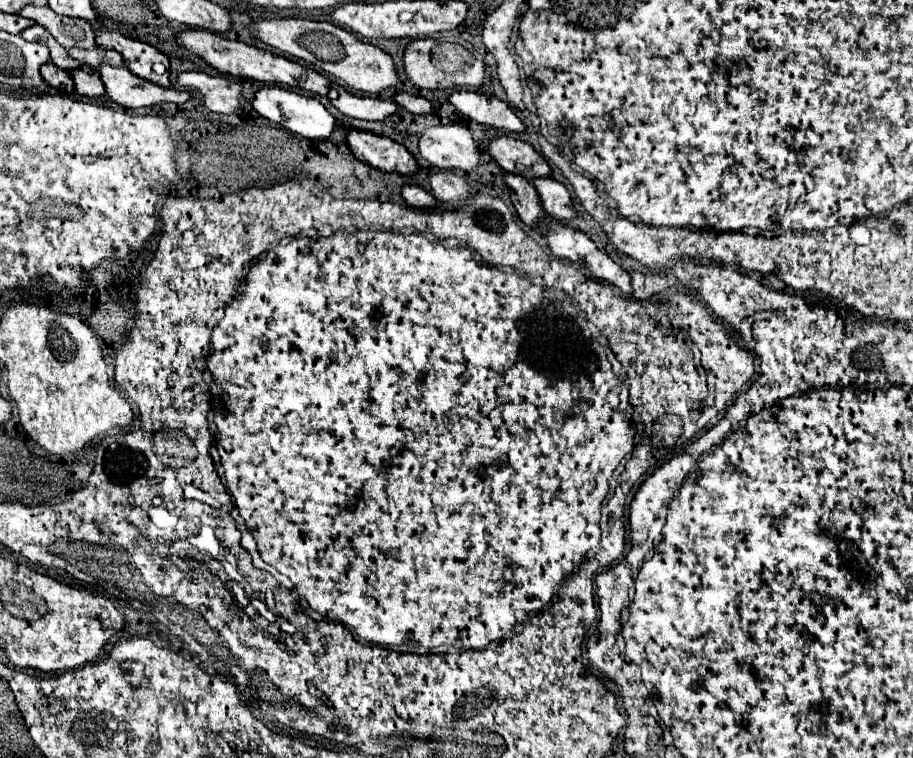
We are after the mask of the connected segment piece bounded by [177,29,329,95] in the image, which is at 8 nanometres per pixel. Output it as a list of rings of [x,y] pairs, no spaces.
[[[185,31],[177,35],[177,43],[187,47],[191,53],[199,55],[203,61],[207,61],[211,67],[215,67],[221,73],[229,73],[235,77],[249,77],[249,79],[257,79],[263,83],[281,83],[281,85],[289,85],[289,87],[301,87],[319,95],[325,95],[329,89],[329,81],[319,75],[317,71],[305,69],[303,65],[281,57],[281,55],[273,55],[269,51],[263,51],[255,45],[245,45],[241,41],[229,41],[219,37],[217,33],[209,33],[209,31]]]

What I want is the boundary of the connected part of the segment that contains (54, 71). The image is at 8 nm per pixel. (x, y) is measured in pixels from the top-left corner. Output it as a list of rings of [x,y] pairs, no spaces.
[[[47,63],[41,67],[41,77],[55,89],[63,91],[63,93],[75,93],[75,85],[73,85],[73,79],[69,75],[69,71],[65,69],[57,69],[57,65],[53,63]]]

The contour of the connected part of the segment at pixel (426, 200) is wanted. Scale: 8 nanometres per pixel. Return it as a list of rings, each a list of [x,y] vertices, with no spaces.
[[[405,185],[403,187],[403,199],[411,207],[433,207],[433,205],[437,205],[437,199],[417,185]]]

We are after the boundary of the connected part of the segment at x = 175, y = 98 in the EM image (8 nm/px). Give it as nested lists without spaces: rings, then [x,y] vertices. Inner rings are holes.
[[[101,65],[99,73],[105,83],[107,95],[123,107],[151,107],[169,101],[179,105],[191,99],[189,91],[165,89],[153,85],[151,81],[141,81],[141,77],[133,77],[133,73],[129,73],[129,69],[125,67]]]

